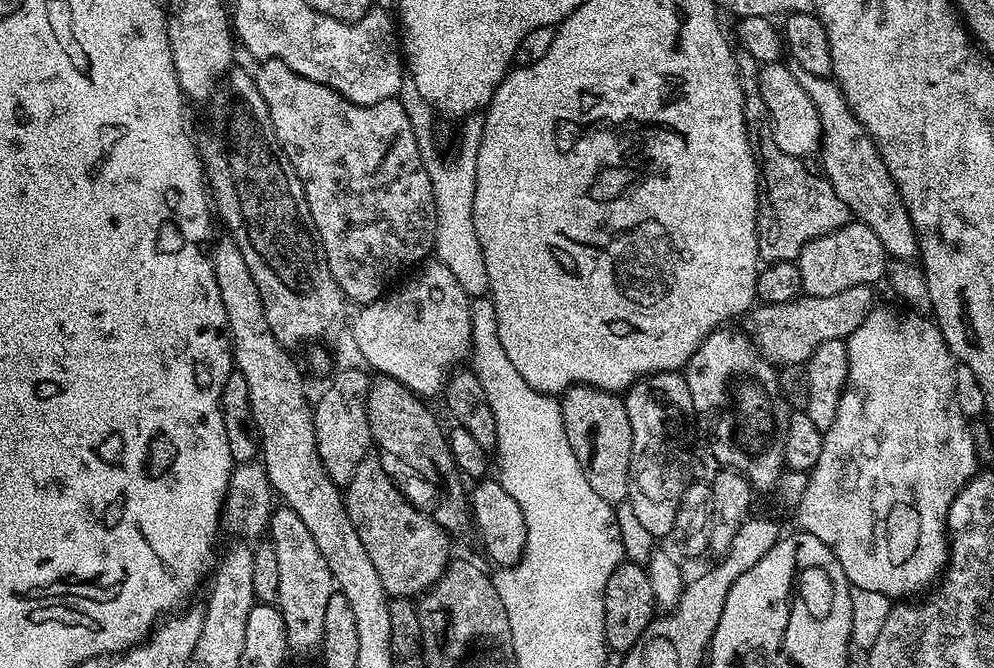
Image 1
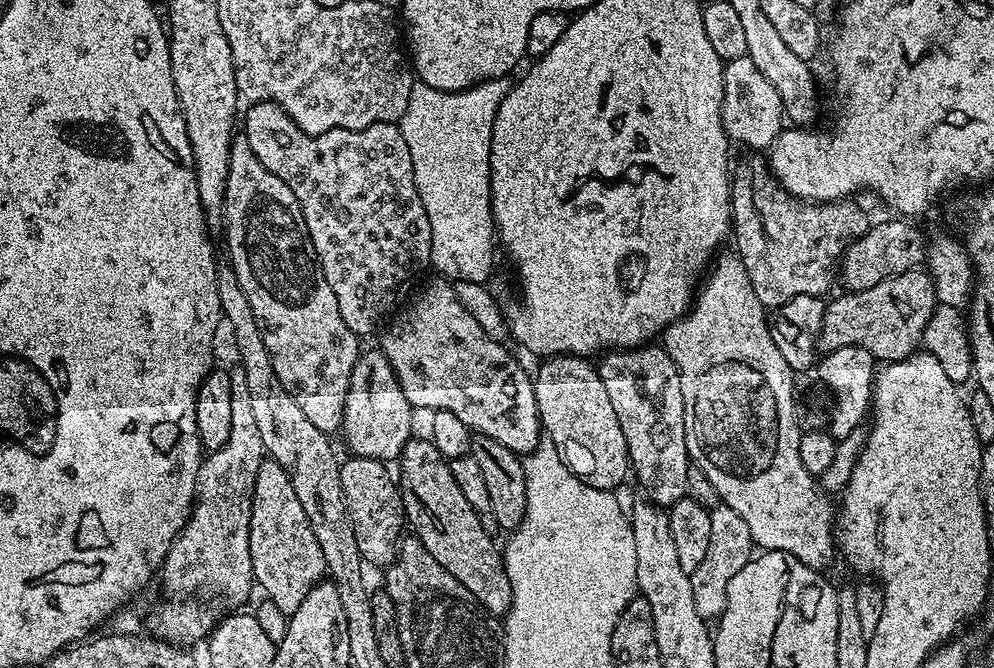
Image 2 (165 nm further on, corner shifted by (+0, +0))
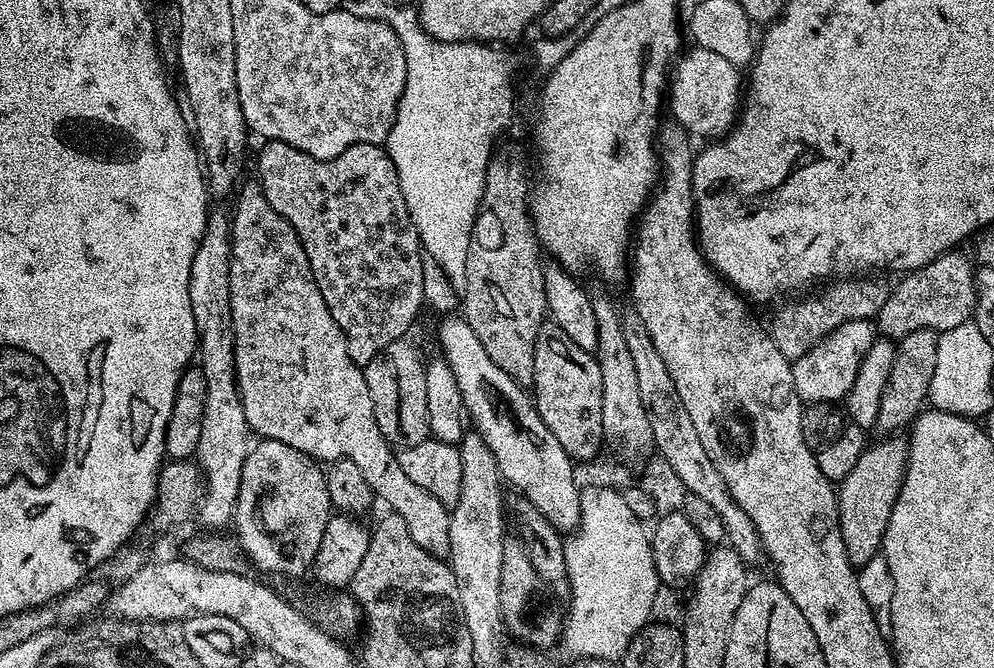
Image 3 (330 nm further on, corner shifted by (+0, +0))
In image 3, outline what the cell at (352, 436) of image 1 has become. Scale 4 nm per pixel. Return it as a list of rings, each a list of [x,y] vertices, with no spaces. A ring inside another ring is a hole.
[[[411,339],[395,340],[386,352],[380,352],[363,365],[366,386],[370,386],[370,398],[374,402],[374,414],[382,434],[397,449],[418,446],[429,439],[426,418],[426,374],[424,364],[411,344]]]

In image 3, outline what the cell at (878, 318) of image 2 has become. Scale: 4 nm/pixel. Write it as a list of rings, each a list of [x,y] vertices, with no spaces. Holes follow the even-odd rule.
[[[953,250],[934,258],[934,262],[917,272],[907,273],[901,279],[904,281],[888,293],[886,306],[882,306],[878,317],[879,331],[888,338],[901,338],[916,330],[929,328],[939,334],[969,323],[976,311],[976,282],[973,261],[969,257],[968,260],[960,250]]]

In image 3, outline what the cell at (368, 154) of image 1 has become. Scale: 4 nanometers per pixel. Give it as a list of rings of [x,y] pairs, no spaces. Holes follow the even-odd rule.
[[[270,140],[263,146],[265,148],[261,150],[260,157],[256,160],[256,168],[260,171],[258,183],[260,189],[264,191],[266,202],[270,202],[270,206],[274,206],[274,210],[278,210],[278,214],[282,214],[282,218],[286,218],[286,222],[290,222],[290,226],[298,234],[302,250],[306,250],[310,270],[314,274],[314,282],[318,282],[318,290],[322,290],[322,298],[334,322],[338,322],[338,326],[344,332],[350,358],[354,358],[354,362],[358,365],[366,365],[370,362],[370,358],[374,358],[380,352],[386,352],[395,340],[405,339],[409,335],[408,327],[415,322],[420,308],[425,307],[422,294],[422,258],[425,253],[420,246],[418,230],[410,218],[410,210],[406,210],[406,198],[402,198],[402,186],[398,182],[394,162],[388,157],[387,147],[378,144],[355,144],[342,150],[342,154],[334,158],[319,160],[281,140]]]

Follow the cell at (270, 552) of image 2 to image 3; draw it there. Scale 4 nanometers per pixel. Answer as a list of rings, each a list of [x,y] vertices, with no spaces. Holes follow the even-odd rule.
[[[260,438],[249,447],[248,457],[242,466],[234,517],[234,536],[240,541],[240,551],[249,565],[253,564],[272,576],[300,576],[307,568],[309,571],[315,565],[318,546],[322,546],[322,534],[326,534],[326,522],[332,511],[325,469],[312,457],[277,440]]]

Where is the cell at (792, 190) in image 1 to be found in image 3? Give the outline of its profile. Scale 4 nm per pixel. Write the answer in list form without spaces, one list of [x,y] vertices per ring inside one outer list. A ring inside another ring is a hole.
[[[844,278],[827,285],[825,292],[812,296],[809,300],[800,300],[797,304],[781,303],[776,317],[772,320],[770,335],[772,341],[782,350],[787,360],[802,358],[828,333],[833,332],[842,322],[851,320],[872,320],[879,317],[882,306],[886,306],[889,285],[875,284],[872,278]]]

